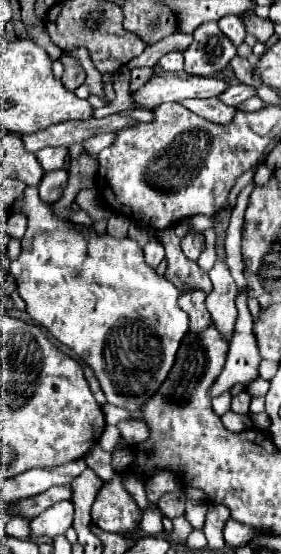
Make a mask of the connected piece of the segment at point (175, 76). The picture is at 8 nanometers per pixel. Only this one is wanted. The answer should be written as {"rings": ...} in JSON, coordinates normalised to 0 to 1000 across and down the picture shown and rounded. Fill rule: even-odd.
{"rings":[[[548,130],[548,137],[484,166],[470,181],[484,199],[548,199],[584,184],[641,184],[662,177],[754,177],[790,170],[811,152],[769,137],[683,137],[641,130]]]}

